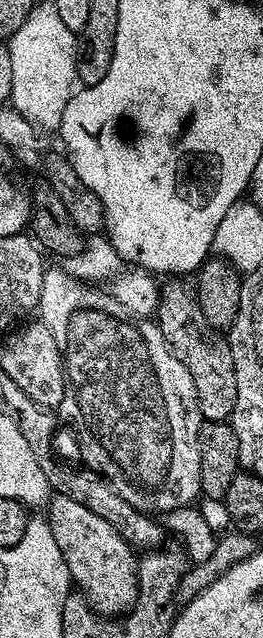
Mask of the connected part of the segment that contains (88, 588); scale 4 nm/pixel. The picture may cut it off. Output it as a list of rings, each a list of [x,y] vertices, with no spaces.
[[[55,495],[46,510],[44,519],[52,530],[52,538],[56,538],[56,546],[60,546],[60,554],[64,554],[73,587],[102,616],[113,618],[129,612],[138,600],[135,549],[104,518],[92,514],[88,506],[72,502],[72,498]]]

